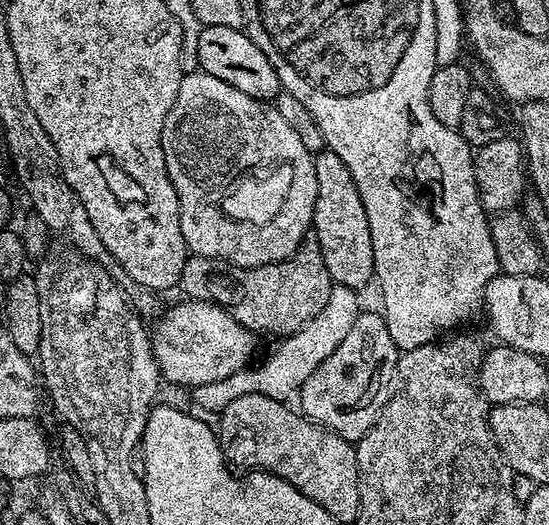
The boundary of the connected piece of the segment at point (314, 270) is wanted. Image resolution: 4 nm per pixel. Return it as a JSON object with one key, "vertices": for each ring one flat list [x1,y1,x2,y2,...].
{"vertices":[[314,240,304,241,303,245,280,262,265,264,264,266,235,266,220,258,210,258,200,254,191,254,188,257,185,268,179,277,179,286,184,290,186,297,200,302,214,302,216,306,222,306,243,326,255,331,256,335,279,334,286,336,296,334,303,328,306,322,311,322,325,308,325,304,331,295,333,283,329,276,329,268,325,268,325,256,321,252,318,242]]}

